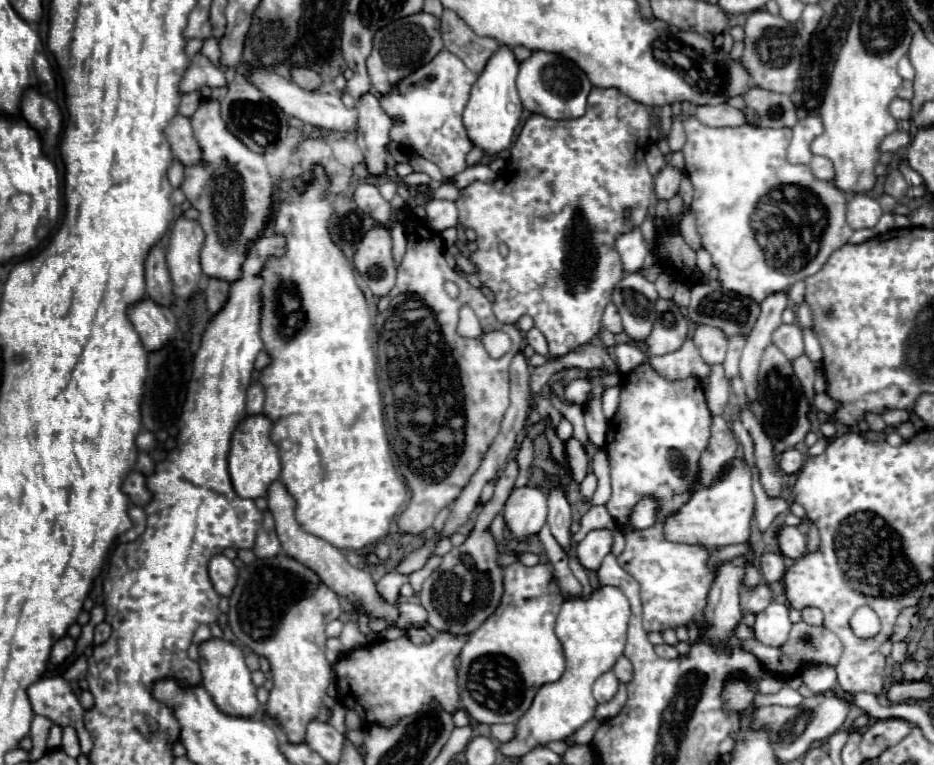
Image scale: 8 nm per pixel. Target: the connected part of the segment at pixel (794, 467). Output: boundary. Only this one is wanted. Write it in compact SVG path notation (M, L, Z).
M791 448L787 452L783 452L779 456L779 468L785 472L785 474L793 474L793 472L799 472L801 466L805 462L805 454L797 448Z

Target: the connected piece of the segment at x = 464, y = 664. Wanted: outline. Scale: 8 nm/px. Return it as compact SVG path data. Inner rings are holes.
M521 562L509 564L505 568L505 592L501 606L481 624L467 640L459 652L459 694L463 710L483 724L503 724L517 722L531 706L533 696L543 684L555 682L565 670L565 656L561 642L555 636L555 620L561 610L563 598L559 586L553 578L553 572L545 564L525 566Z

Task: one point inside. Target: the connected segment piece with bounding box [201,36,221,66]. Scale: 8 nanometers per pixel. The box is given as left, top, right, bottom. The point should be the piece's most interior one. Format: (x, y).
(210, 49)

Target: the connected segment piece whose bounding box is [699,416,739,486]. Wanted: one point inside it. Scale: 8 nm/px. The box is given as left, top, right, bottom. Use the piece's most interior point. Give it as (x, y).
(723, 446)

